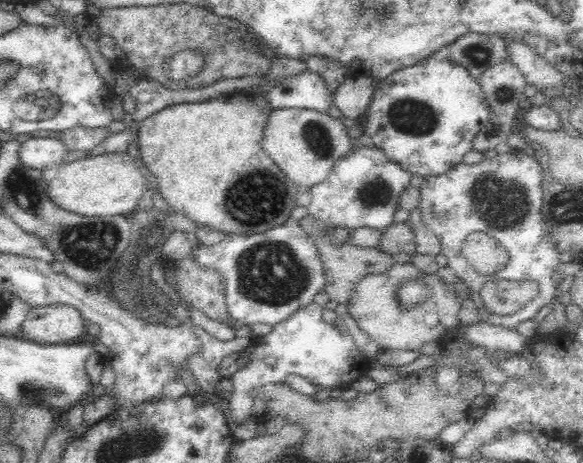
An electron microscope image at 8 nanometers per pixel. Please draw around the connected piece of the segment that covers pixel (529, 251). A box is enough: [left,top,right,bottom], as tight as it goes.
[422,150,560,330]

